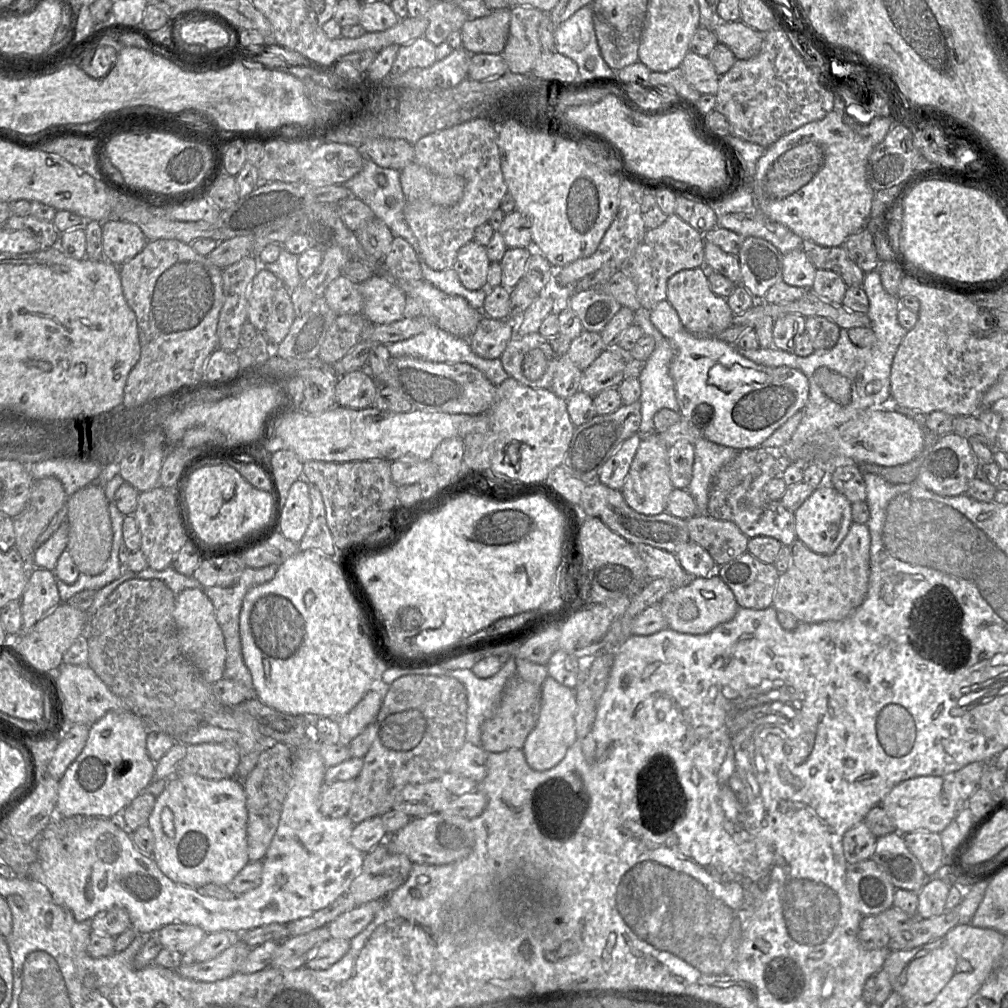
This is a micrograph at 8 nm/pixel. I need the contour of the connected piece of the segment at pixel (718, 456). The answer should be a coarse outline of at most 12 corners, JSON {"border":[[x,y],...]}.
{"border":[[705,438],[694,443],[687,491],[707,515],[710,486],[741,451]]}

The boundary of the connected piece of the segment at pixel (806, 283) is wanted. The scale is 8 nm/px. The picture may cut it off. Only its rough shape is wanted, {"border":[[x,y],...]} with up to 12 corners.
{"border":[[803,249],[783,254],[782,281],[811,289],[816,270]]}

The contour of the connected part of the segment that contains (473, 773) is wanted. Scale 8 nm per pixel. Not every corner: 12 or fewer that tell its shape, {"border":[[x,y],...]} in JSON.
{"border":[[465,741],[449,772],[480,783],[488,753]]}

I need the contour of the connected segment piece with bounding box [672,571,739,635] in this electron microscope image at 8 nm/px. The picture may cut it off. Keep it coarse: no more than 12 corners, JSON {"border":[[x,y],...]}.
{"border":[[716,574],[672,591],[697,607],[679,633],[702,635],[732,620],[739,605]]}

